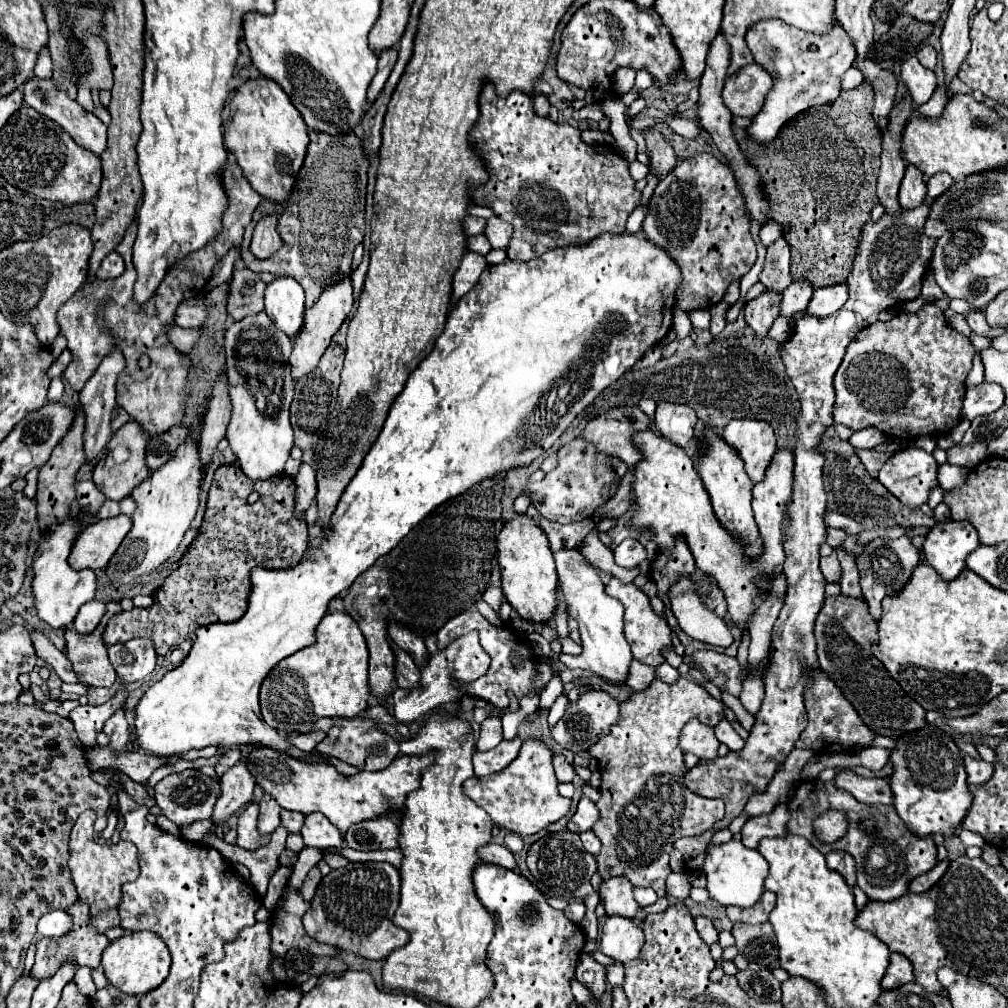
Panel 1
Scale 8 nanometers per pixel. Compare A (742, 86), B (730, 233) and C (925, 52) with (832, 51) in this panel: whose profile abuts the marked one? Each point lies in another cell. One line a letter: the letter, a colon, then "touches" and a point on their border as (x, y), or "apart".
A: touches (771, 87)
B: apart
C: apart

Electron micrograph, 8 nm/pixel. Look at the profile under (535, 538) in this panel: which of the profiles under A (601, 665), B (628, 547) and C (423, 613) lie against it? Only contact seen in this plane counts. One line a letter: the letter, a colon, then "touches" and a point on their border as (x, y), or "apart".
A: touches (556, 575)
B: apart
C: touches (496, 540)

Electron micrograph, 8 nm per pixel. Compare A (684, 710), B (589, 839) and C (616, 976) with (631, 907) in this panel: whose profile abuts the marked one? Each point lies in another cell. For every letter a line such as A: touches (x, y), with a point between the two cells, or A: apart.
A: touches (623, 876)
B: apart
C: apart

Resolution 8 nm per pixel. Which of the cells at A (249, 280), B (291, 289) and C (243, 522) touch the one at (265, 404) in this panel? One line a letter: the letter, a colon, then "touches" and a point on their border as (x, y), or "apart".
A: touches (250, 315)
B: touches (275, 325)
C: touches (255, 479)

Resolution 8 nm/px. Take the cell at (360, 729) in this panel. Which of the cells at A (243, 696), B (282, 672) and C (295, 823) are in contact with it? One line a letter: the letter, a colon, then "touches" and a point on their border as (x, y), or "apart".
A: touches (322, 753)
B: touches (347, 717)
C: apart

